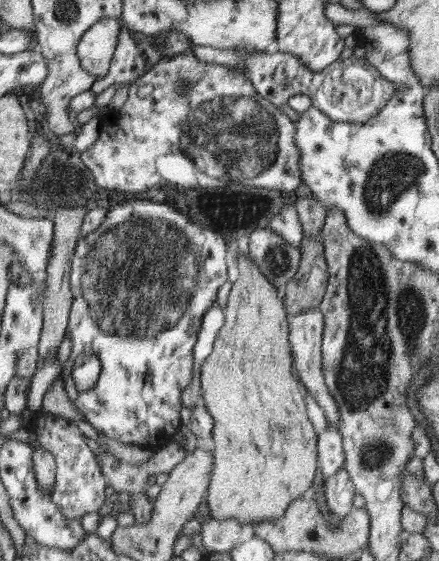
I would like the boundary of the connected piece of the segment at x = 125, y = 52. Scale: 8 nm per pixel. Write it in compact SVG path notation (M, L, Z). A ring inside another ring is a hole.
M121 17L119 25L122 26L122 31L117 37L117 48L115 49L109 72L104 77L96 79L91 87L95 98L111 85L119 86L126 83L134 83L145 74L146 60L142 58L142 52L140 52L135 42L129 40L128 31L124 27L125 23Z

